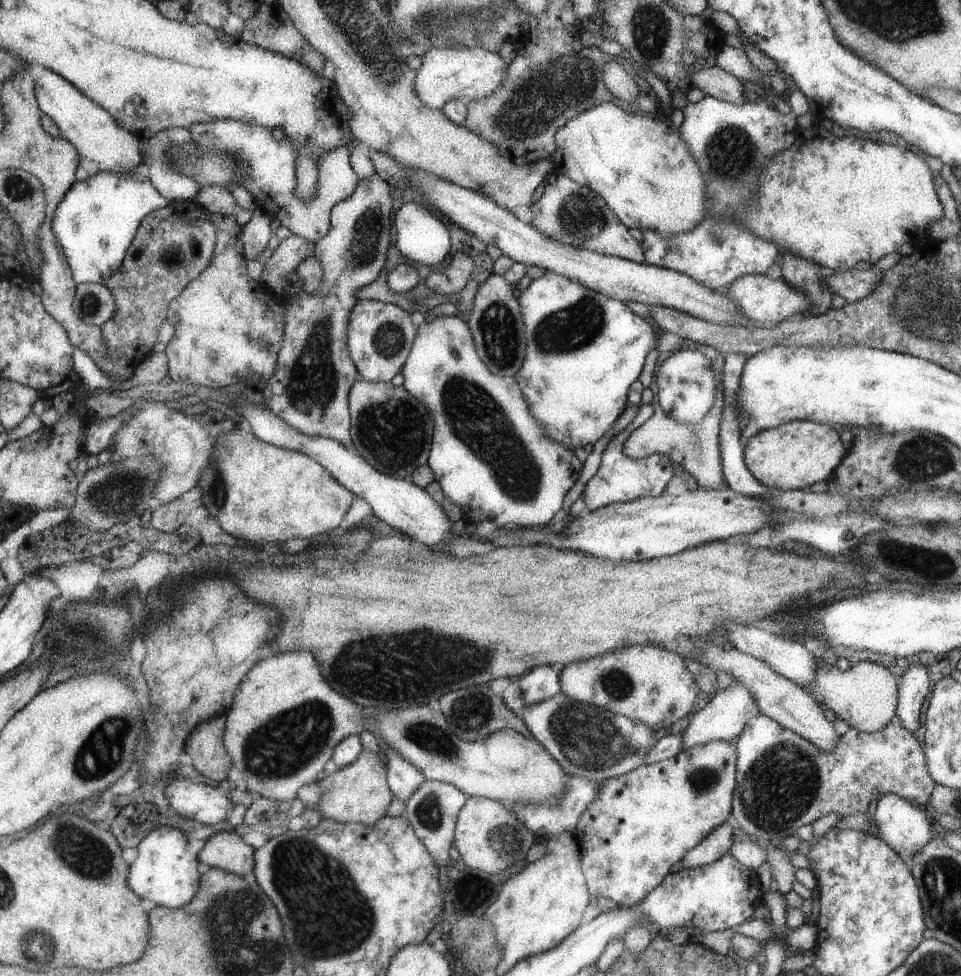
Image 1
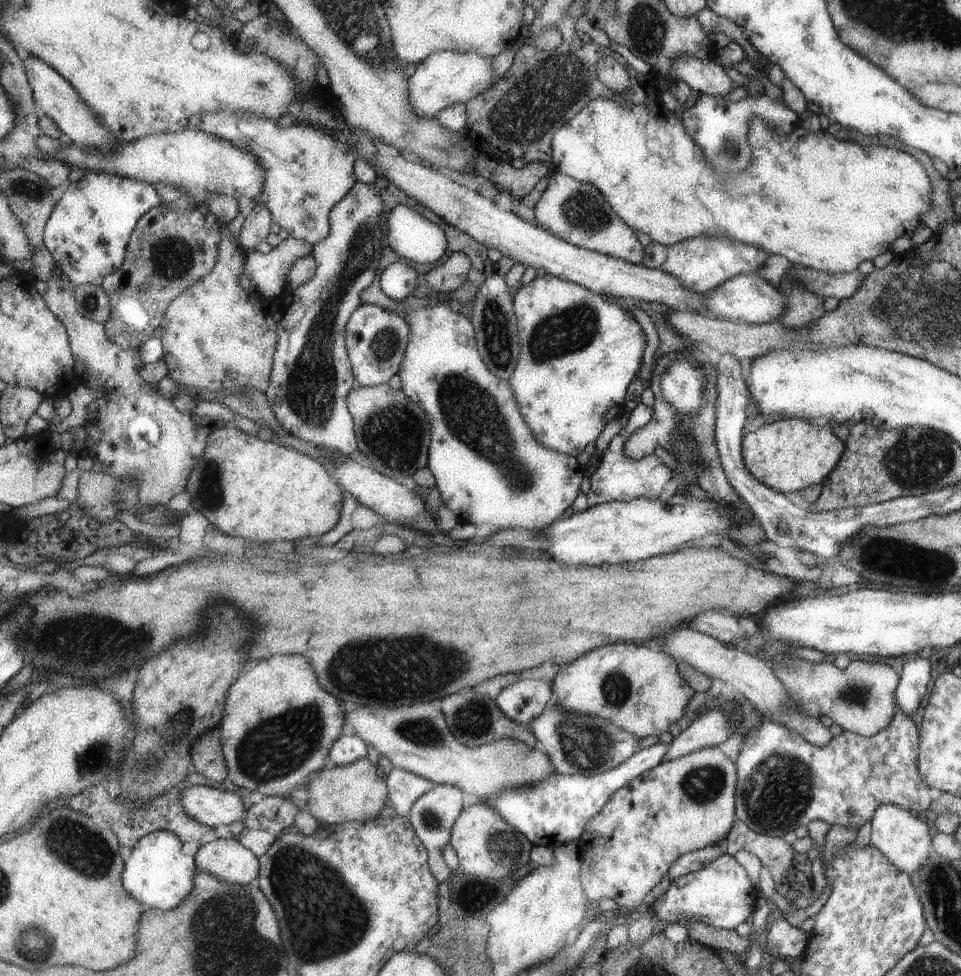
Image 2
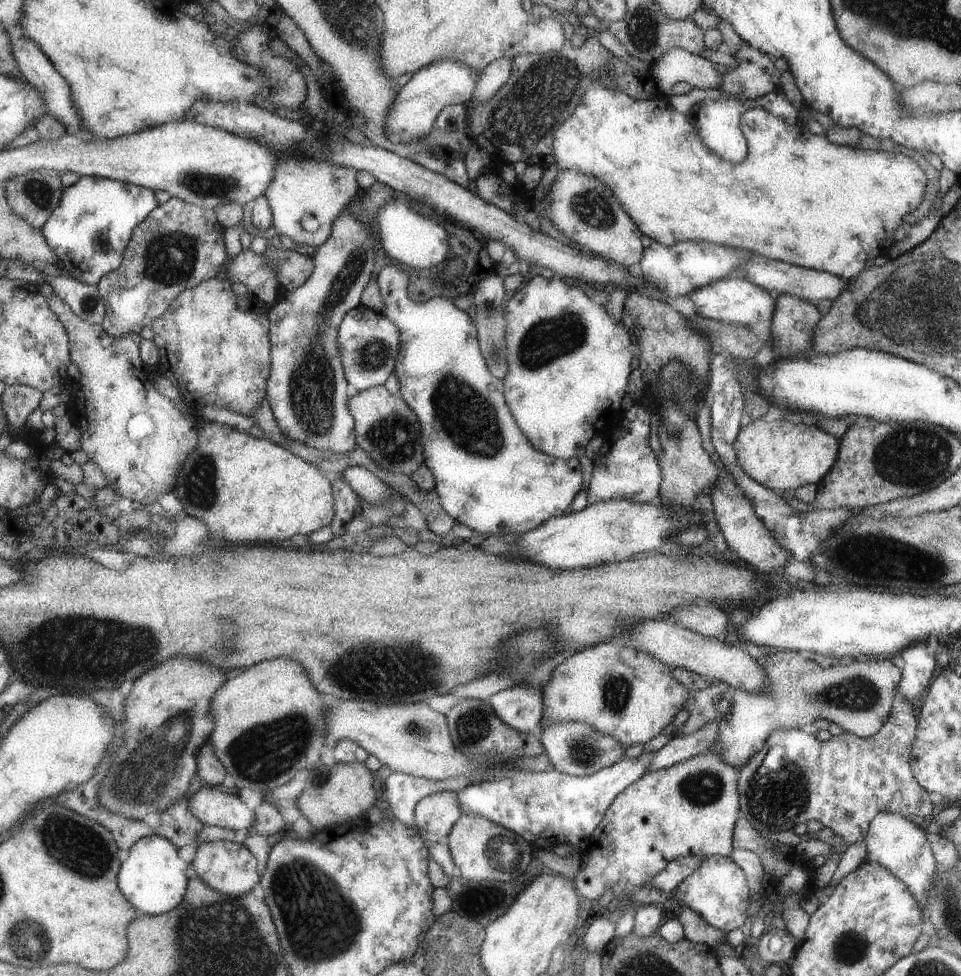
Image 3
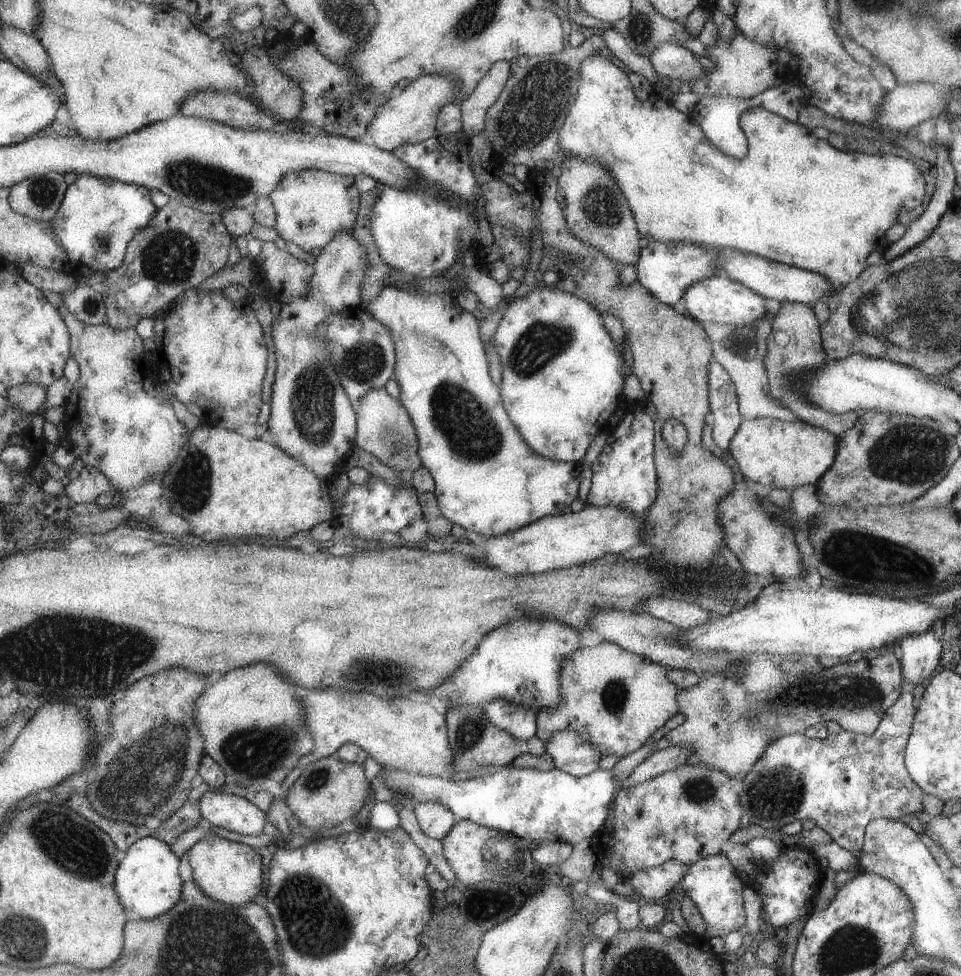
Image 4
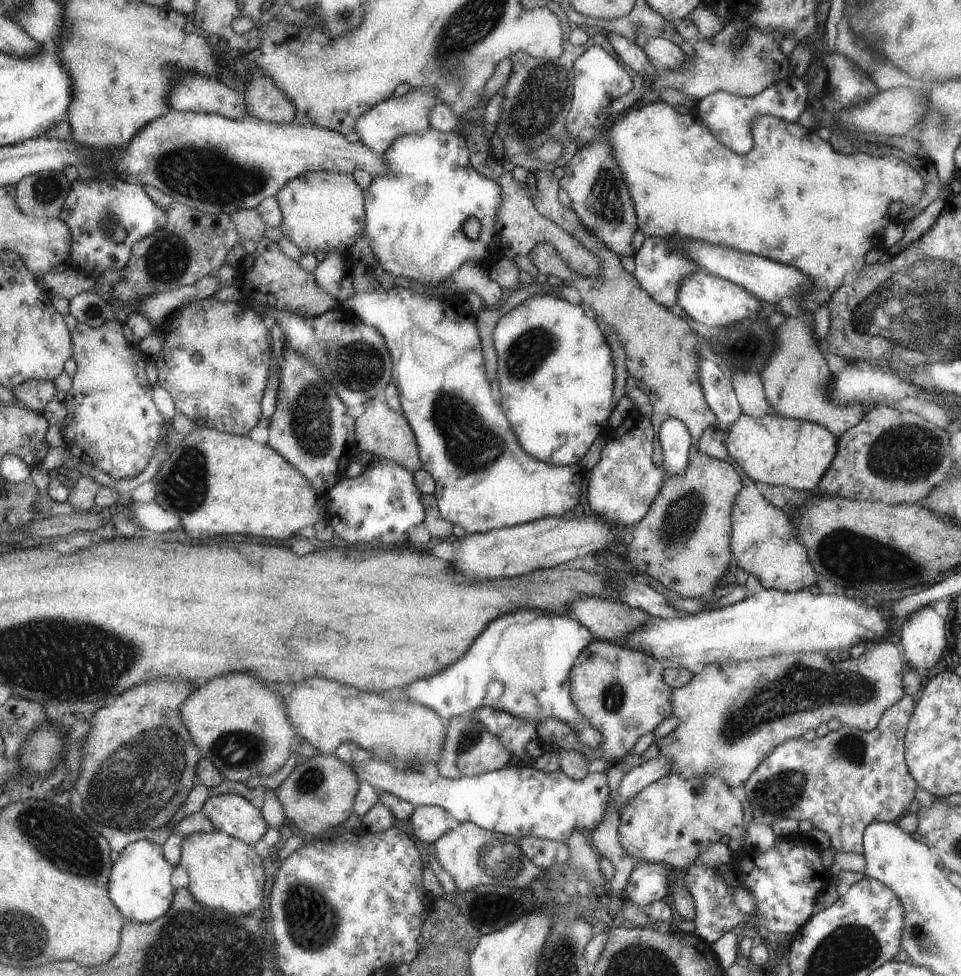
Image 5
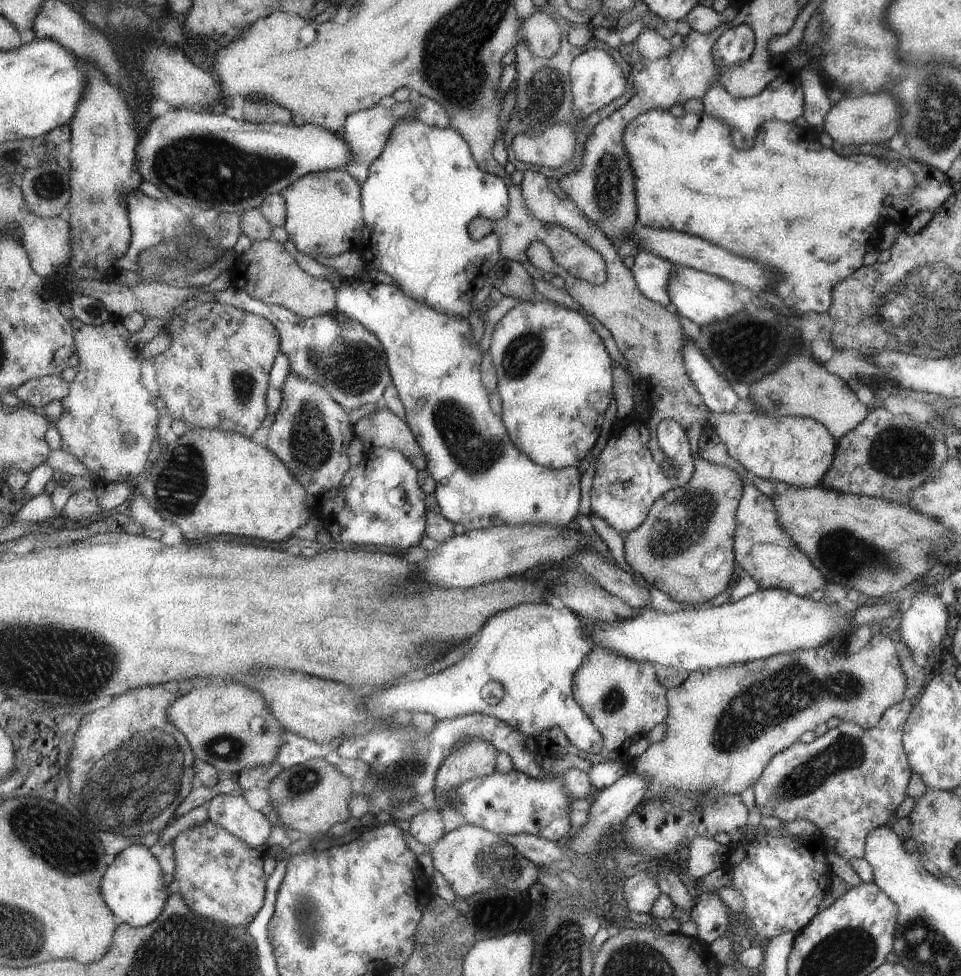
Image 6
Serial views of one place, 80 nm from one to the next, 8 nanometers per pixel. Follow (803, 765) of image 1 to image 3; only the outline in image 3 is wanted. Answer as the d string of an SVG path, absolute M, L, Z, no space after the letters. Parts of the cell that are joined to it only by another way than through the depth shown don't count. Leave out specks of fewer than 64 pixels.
M897 694L883 727L868 738L843 731L839 736L830 736L826 742L819 742L803 729L771 732L759 752L738 770L739 815L757 833L792 831L800 823L817 820L823 827L831 829L847 847L866 838L871 820L879 812L891 812L907 818L927 816L933 808L929 798L931 794L927 794L915 777L911 776L910 769L910 751L916 736L916 724L911 701Z

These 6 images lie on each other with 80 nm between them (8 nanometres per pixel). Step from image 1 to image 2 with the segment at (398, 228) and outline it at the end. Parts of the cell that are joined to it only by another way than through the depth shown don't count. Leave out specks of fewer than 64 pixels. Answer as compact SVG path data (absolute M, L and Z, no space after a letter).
M393 206L387 210L384 224L387 231L387 246L404 261L433 264L445 254L445 250L450 244L439 226L430 222L427 218L423 218L415 210Z

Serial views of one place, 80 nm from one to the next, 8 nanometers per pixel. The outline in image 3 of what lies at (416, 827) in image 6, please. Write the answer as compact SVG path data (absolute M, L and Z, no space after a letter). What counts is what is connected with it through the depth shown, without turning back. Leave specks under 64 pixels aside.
M435 792L421 798L415 804L414 822L425 848L435 842L445 841L461 816L455 792Z

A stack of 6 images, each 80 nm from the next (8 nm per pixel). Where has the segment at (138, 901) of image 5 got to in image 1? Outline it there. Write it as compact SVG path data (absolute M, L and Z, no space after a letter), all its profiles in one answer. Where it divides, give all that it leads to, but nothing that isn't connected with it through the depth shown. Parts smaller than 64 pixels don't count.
M159 825L138 844L137 858L130 865L130 887L156 905L172 909L185 906L199 892L199 859L187 851L188 836L178 828Z

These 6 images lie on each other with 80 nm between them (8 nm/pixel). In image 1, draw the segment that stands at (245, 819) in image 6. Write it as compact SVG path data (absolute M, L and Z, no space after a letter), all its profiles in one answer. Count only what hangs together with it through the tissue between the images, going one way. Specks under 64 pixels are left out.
M173 777L163 792L169 806L183 818L196 820L206 826L219 824L231 804L217 787L195 784L189 777Z

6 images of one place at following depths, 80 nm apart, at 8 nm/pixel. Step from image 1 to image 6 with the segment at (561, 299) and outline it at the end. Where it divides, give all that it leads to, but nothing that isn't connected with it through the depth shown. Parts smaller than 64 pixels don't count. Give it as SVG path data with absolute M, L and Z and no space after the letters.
M544 298L542 301L534 303L520 301L494 324L487 353L491 355L497 379L496 389L500 396L503 424L507 424L507 432L511 432L510 438L512 441L515 440L514 445L519 448L521 452L525 452L528 457L531 456L531 460L535 460L535 464L543 465L551 469L577 467L579 460L587 454L587 450L593 448L593 444L595 444L595 440L597 440L597 436L599 436L599 426L601 426L601 422L603 422L605 408L607 408L607 404L609 404L609 400L611 400L611 396L609 396L607 392L611 390L611 386L614 386L613 368L611 366L611 360L609 360L609 354L607 354L607 350L603 348L603 344L601 344L599 336L595 334L595 330L589 326L589 322L587 322L581 314L577 314L577 311L559 306Z

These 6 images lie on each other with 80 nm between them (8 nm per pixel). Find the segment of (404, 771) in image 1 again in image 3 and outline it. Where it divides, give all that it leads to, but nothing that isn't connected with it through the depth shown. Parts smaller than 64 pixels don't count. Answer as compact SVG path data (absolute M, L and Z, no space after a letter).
M391 772L384 781L385 792L382 793L382 800L385 800L384 805L397 821L409 826L419 836L419 828L414 822L415 804L421 798L435 792L459 792L472 780L471 776L463 776L463 774L435 781L401 772Z

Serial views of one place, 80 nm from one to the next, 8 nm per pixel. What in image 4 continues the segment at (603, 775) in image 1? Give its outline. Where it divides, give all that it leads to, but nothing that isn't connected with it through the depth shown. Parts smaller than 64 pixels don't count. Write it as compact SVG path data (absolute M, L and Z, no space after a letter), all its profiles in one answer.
M572 729L557 732L545 746L553 759L554 769L573 777L590 775L598 769L598 763L604 756L598 747L582 740Z

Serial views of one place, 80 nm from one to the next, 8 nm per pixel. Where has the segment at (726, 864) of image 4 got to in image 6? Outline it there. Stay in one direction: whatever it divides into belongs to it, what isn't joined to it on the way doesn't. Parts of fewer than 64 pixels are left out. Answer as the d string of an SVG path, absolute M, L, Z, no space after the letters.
M715 891L700 892L690 908L690 920L695 923L696 938L707 946L725 932L727 906Z

